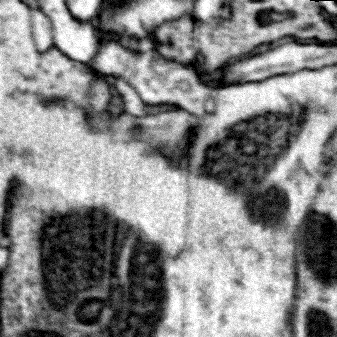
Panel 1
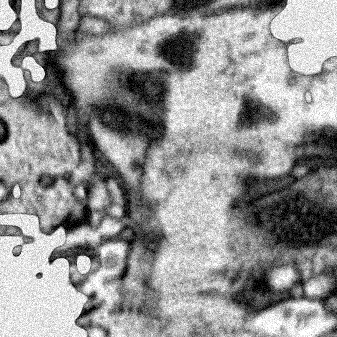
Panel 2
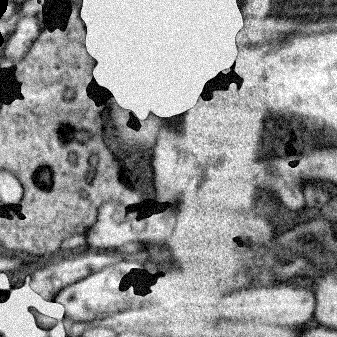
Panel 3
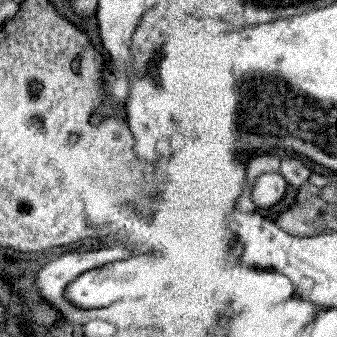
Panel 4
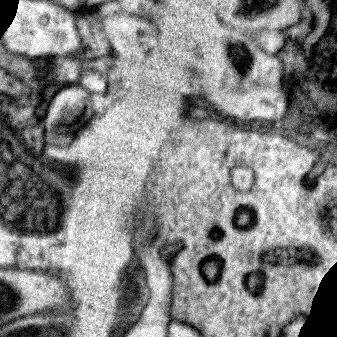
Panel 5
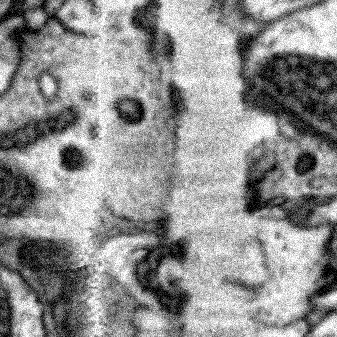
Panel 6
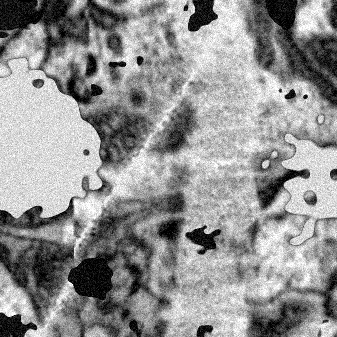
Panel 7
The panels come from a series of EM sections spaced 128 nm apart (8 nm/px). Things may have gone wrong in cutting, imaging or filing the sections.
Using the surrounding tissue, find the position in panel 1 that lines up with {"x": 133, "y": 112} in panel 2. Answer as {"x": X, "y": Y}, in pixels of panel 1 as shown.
{"x": 224, "y": 151}

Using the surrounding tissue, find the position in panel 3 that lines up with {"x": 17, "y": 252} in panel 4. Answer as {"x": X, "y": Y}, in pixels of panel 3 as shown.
{"x": 30, "y": 254}

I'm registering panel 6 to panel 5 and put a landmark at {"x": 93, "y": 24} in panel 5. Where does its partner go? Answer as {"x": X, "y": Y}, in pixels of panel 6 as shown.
{"x": 299, "y": 269}

